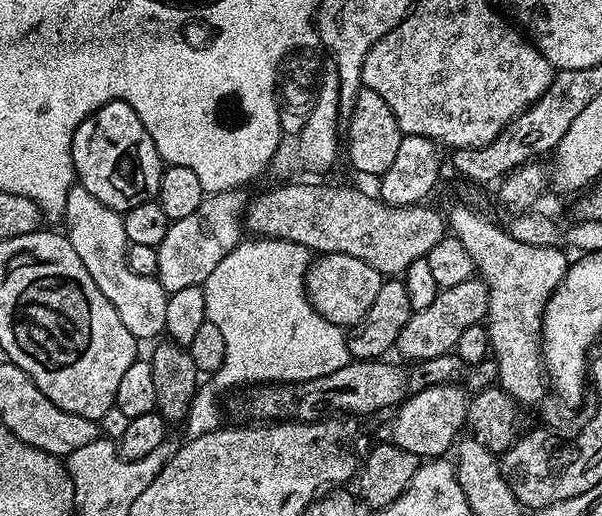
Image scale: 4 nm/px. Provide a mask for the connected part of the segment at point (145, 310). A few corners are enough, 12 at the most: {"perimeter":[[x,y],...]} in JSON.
{"perimeter":[[71,187],[64,234],[135,339],[166,330],[167,292],[132,273],[124,221]]}

